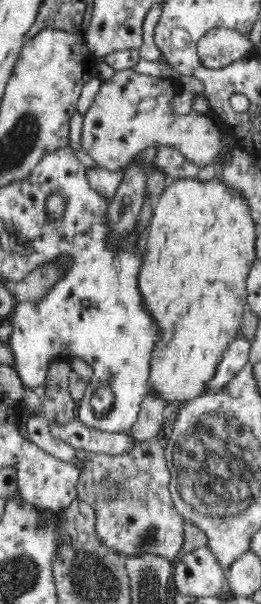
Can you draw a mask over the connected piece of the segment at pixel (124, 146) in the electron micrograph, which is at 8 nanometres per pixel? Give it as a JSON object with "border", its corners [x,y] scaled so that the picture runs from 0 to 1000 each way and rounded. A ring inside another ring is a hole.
{"border":[[[517,113],[437,116],[425,127],[391,136],[356,174],[318,190],[318,212],[310,217],[310,245],[372,275],[456,283],[479,278],[544,250],[575,245],[670,245],[724,268],[755,272],[766,280],[816,268],[851,243],[851,222],[866,215],[847,210],[812,192],[724,185],[693,190],[663,185],[655,167],[670,157],[709,151],[678,129],[617,129],[525,119]]]}

